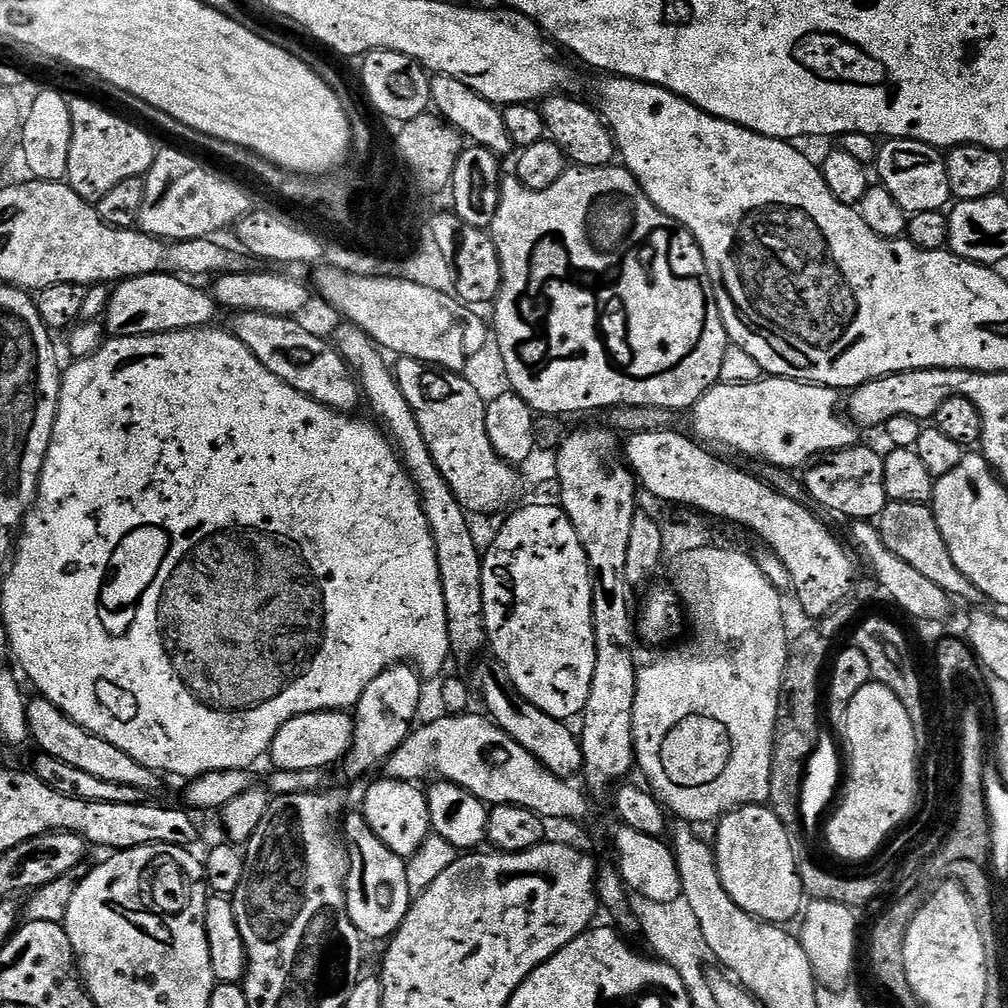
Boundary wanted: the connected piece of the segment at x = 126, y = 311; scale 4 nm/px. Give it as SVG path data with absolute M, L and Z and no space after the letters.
M155 272L145 276L132 276L128 280L121 280L111 289L112 297L108 300L108 309L104 312L102 324L108 328L113 337L117 336L149 336L155 332L181 332L187 328L206 328L218 312L218 305L204 288L195 288L195 283L181 278L171 272Z

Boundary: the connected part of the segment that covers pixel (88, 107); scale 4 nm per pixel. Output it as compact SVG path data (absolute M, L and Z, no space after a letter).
M69 99L72 137L66 183L83 200L95 202L102 199L118 182L126 178L143 177L150 170L158 151L155 144L142 129L104 108L92 100Z

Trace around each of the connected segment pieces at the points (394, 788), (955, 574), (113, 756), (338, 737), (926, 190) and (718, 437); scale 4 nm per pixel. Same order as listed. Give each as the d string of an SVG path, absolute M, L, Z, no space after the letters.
M381 778L370 785L364 792L362 815L366 818L370 830L378 834L384 845L394 854L405 858L415 855L432 832L425 789L406 780Z
M891 501L881 510L878 517L878 527L882 542L889 550L894 554L898 554L898 558L902 558L902 562L907 562L909 566L914 566L914 570L918 570L918 574L930 578L930 582L934 582L934 586L942 589L953 601L961 600L964 604L976 604L972 606L980 606L985 603L982 590L978 590L978 586L974 586L974 582L970 582L970 578L966 578L966 574L962 574L962 570L958 570L958 566L954 566L954 558L950 558L946 538L942 538L942 530L938 530L938 522L928 504Z
M43 698L28 700L28 735L40 747L39 751L45 756L53 756L55 760L66 762L70 766L78 766L78 770L86 770L86 774L94 774L94 778L102 778L102 782L118 782L118 786L134 786L146 794L159 786L161 777L152 769L142 766L130 754L118 750L101 736L79 728L69 716L56 709L56 707Z
M344 710L311 712L290 718L272 740L271 767L282 772L293 772L315 768L328 770L331 764L339 765L352 747L353 725L353 717Z
M888 140L881 143L876 154L875 171L880 175L879 183L894 194L894 202L909 214L922 210L939 212L947 209L953 199L945 153L926 142Z
M784 376L747 382L718 382L692 405L691 431L695 439L705 445L729 448L752 460L765 460L776 468L800 470L825 452L837 452L857 443L857 425L842 414L840 396L837 389L788 380Z

